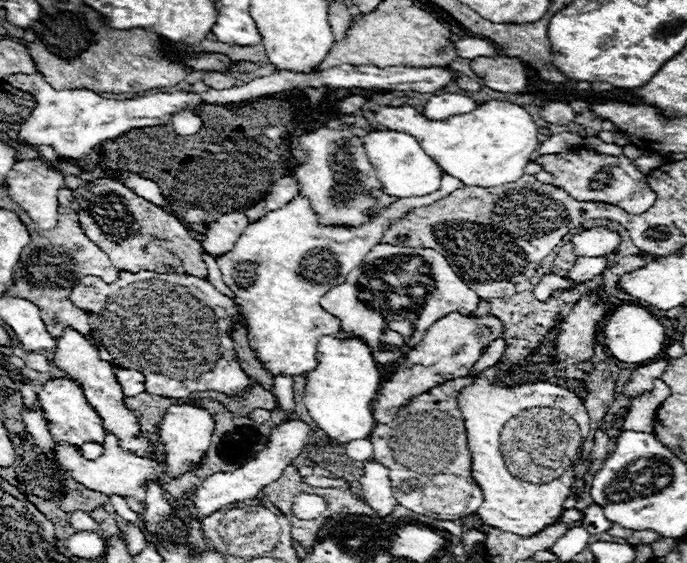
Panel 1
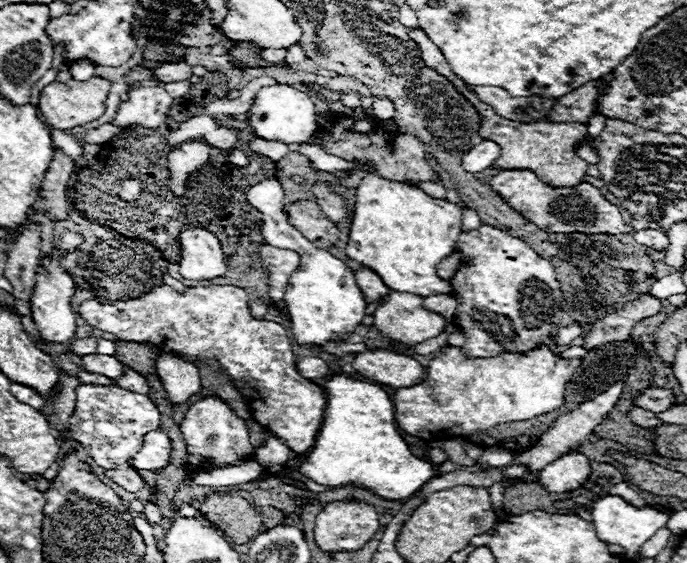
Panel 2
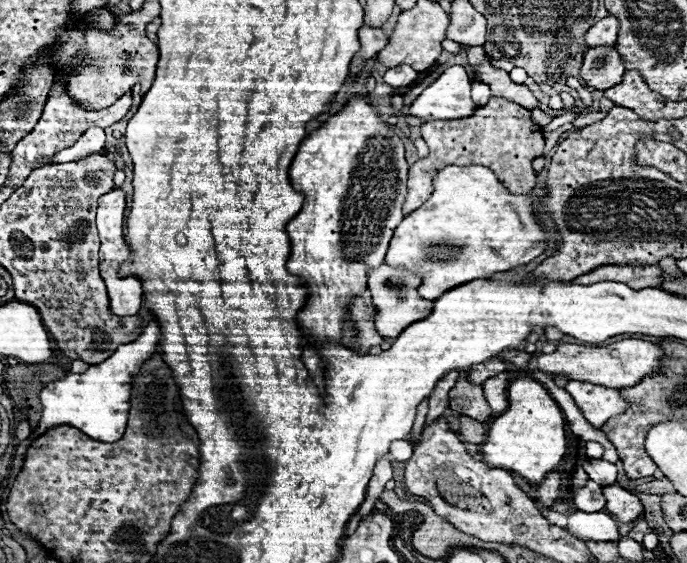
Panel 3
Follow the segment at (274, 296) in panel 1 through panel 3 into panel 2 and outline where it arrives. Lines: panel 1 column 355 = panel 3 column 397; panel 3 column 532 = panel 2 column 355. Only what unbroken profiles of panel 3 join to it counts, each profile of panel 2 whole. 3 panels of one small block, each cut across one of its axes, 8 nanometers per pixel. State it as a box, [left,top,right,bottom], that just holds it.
[298,144,462,298]

